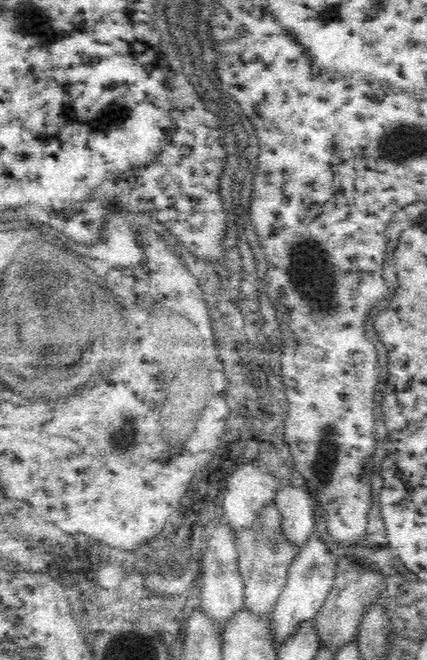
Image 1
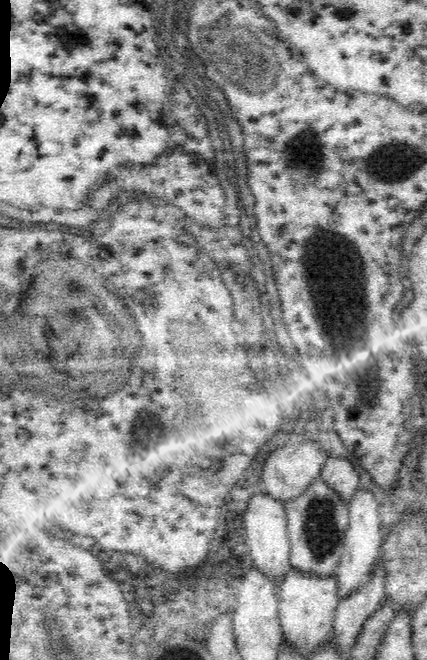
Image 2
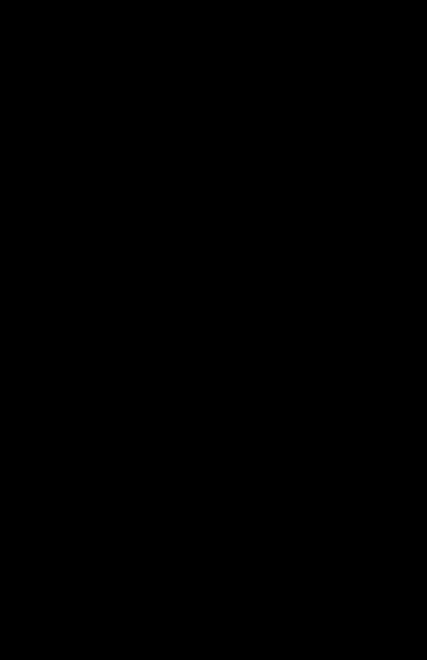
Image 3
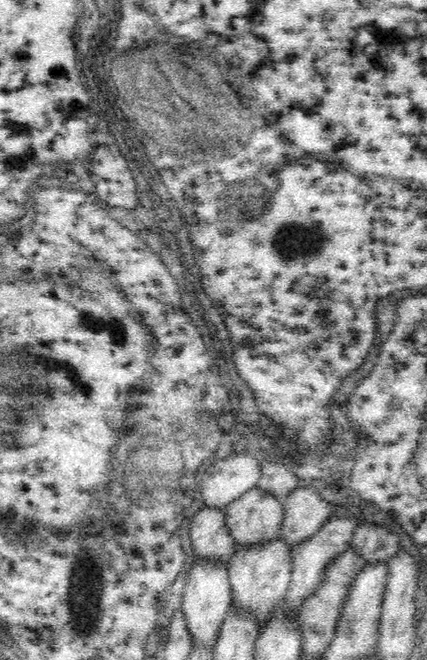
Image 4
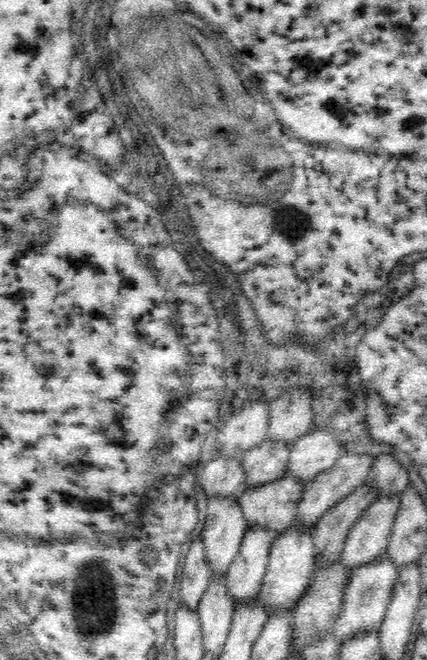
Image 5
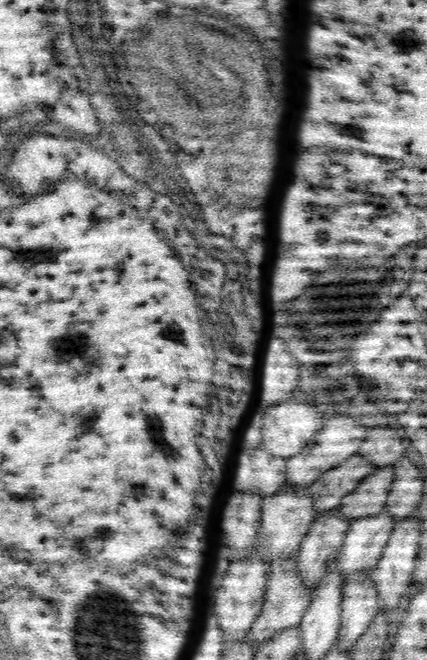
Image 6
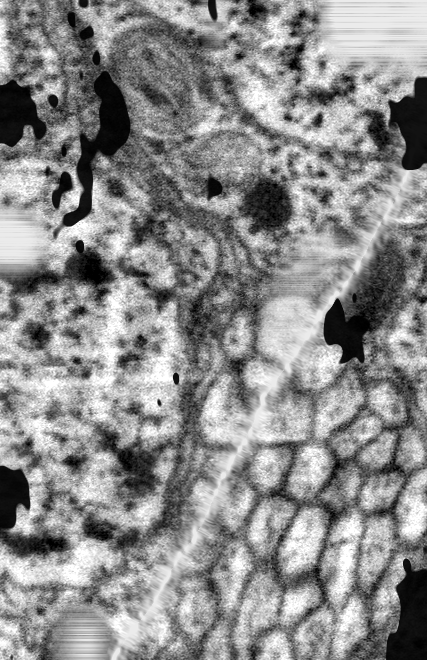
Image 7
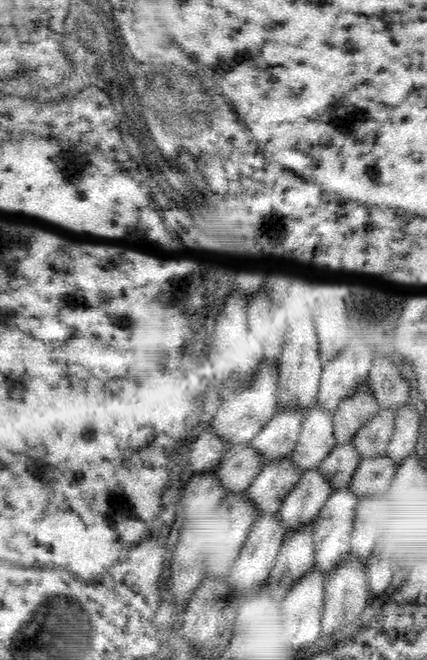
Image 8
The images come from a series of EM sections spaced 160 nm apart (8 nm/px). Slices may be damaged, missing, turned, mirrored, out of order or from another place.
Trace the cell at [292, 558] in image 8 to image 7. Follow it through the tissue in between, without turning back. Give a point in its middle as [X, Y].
[298, 601]

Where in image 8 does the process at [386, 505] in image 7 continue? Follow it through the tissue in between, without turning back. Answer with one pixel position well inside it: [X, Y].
[372, 478]

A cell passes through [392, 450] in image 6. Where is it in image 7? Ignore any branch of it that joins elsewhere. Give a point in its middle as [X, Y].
[386, 401]

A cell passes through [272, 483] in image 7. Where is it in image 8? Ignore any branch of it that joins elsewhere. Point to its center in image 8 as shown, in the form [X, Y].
[283, 432]

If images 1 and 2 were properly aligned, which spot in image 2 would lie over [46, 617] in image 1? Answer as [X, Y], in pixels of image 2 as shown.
[98, 613]

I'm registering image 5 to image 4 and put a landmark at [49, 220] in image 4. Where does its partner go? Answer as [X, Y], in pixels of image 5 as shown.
[70, 209]

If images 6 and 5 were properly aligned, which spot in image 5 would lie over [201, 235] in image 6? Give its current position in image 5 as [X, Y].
[187, 238]

